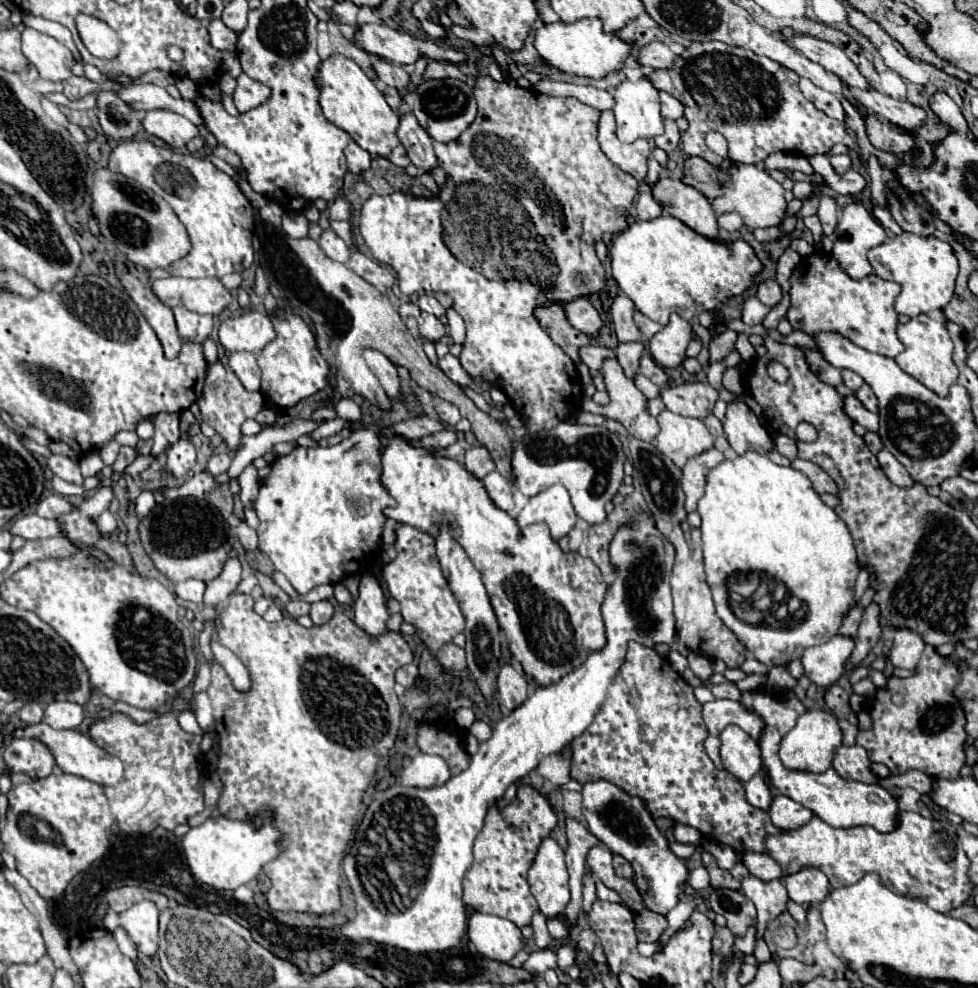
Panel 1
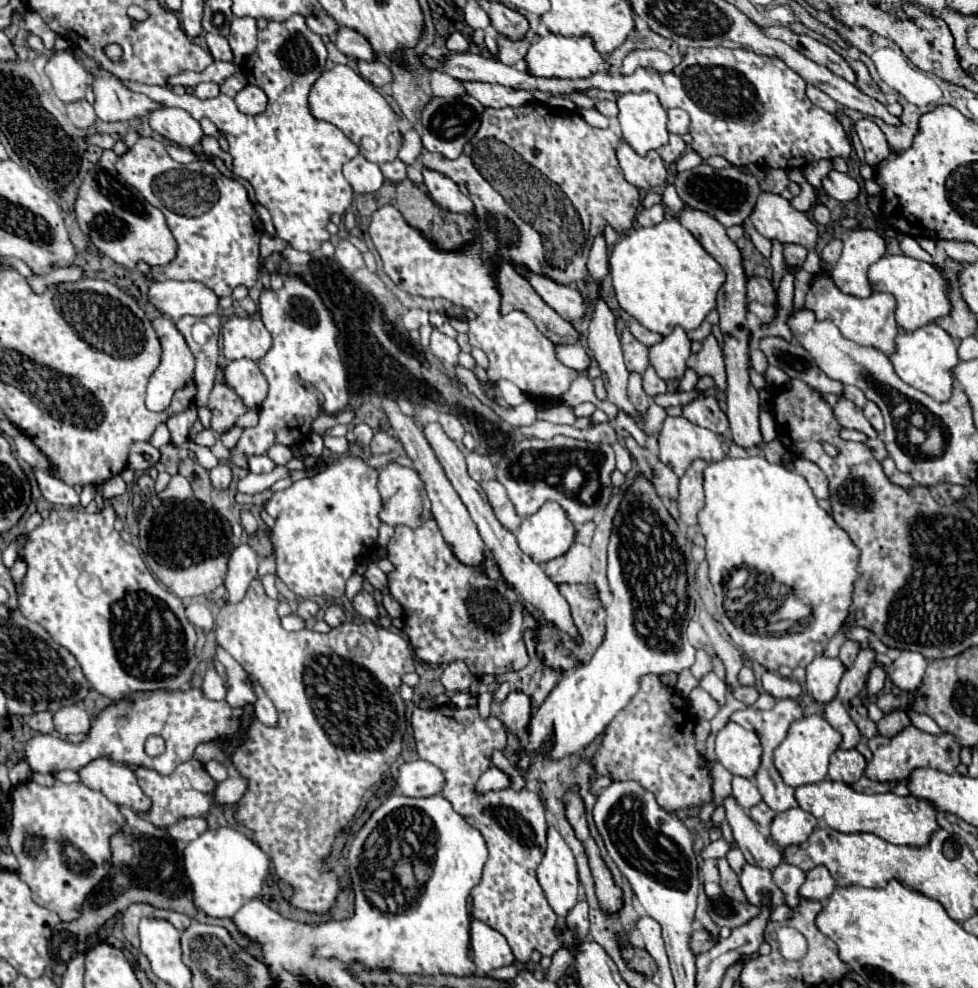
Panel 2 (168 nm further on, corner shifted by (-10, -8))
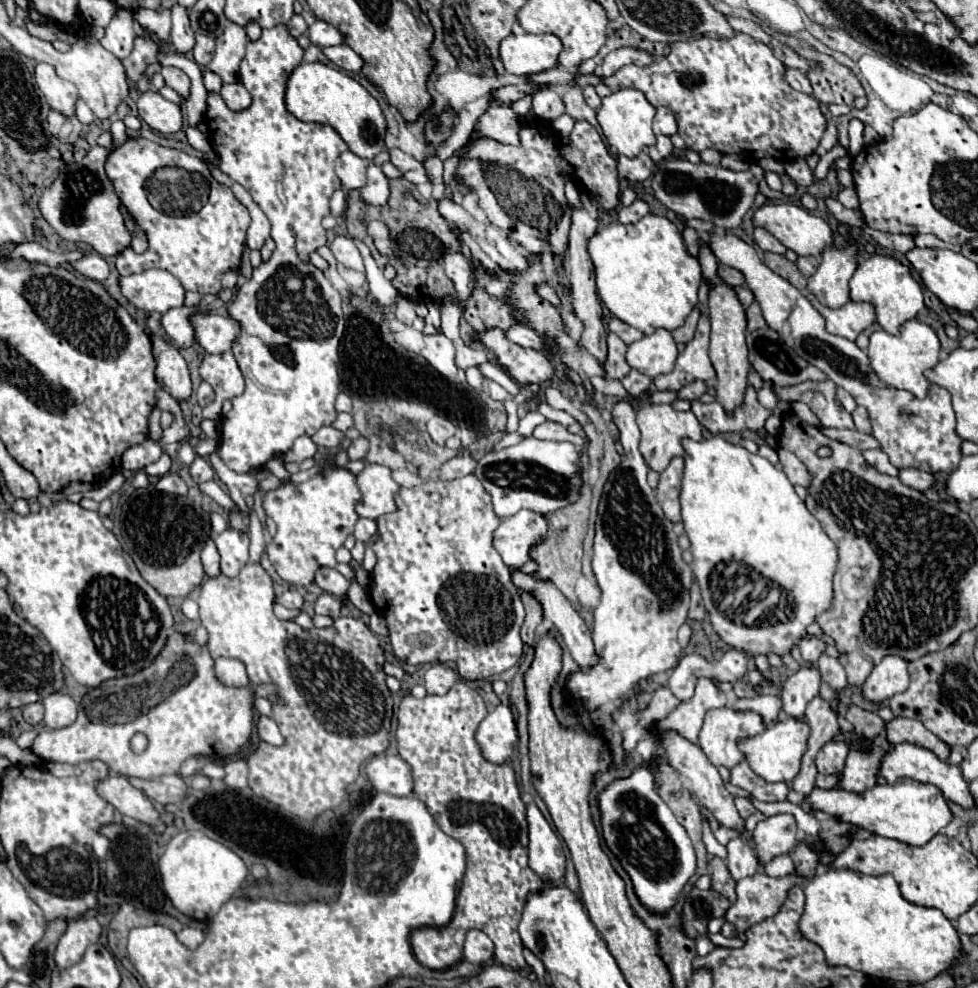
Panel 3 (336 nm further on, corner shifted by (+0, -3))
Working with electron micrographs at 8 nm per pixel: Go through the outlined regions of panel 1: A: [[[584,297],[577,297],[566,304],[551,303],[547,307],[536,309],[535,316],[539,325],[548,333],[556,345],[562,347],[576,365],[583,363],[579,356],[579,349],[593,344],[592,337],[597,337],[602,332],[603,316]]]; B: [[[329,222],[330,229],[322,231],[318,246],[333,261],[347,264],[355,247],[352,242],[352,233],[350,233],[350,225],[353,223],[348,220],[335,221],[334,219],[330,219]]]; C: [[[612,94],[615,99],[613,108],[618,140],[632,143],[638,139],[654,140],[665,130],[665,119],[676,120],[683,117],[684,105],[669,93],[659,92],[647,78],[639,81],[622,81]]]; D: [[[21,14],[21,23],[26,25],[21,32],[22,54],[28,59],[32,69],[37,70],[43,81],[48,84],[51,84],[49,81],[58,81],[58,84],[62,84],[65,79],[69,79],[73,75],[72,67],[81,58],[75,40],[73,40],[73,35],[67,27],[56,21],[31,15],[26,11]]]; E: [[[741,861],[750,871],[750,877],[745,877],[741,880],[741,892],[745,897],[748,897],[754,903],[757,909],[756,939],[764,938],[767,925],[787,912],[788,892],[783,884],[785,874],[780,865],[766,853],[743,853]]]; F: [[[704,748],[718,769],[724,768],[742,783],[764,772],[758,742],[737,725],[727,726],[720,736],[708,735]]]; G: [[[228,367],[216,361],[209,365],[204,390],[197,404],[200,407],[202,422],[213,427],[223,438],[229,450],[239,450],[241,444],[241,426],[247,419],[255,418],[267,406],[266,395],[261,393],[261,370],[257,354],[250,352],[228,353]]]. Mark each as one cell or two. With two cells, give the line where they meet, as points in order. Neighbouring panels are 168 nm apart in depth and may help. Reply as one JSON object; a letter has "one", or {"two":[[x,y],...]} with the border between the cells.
{"A":{"two":[[563,304],[562,307],[566,319],[590,338]]},"B":{"two":[[330,229],[341,238],[352,249]]},"C":{"two":[[659,92],[660,113],[665,118]]},"D":{"two":[[26,27],[31,26],[49,36],[53,36],[72,53],[76,60]]},"E":{"two":[[751,874],[766,881],[782,880]]},"F":{"two":[[719,736],[720,745],[718,751],[723,767]]},"G":{"two":[[227,367],[248,390],[260,392]]}}

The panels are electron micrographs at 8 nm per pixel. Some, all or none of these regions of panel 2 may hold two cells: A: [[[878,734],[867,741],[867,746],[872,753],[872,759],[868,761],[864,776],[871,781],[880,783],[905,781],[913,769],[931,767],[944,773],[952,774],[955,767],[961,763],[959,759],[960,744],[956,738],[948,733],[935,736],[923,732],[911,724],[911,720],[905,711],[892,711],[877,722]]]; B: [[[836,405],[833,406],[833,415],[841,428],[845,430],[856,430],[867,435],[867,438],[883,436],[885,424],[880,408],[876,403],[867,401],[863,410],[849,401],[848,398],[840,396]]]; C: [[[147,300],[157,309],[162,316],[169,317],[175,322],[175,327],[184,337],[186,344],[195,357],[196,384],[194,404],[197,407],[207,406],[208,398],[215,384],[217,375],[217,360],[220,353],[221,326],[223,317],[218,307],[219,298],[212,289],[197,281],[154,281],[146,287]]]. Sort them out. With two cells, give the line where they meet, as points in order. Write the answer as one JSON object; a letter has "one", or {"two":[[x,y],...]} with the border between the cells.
{"A":{"two":[[910,724],[894,736],[889,737],[878,734]]},"B":{"two":[[863,410],[863,416],[877,435]]},"C":{"two":[[219,312],[216,311],[202,316],[184,314],[175,322]]}}

